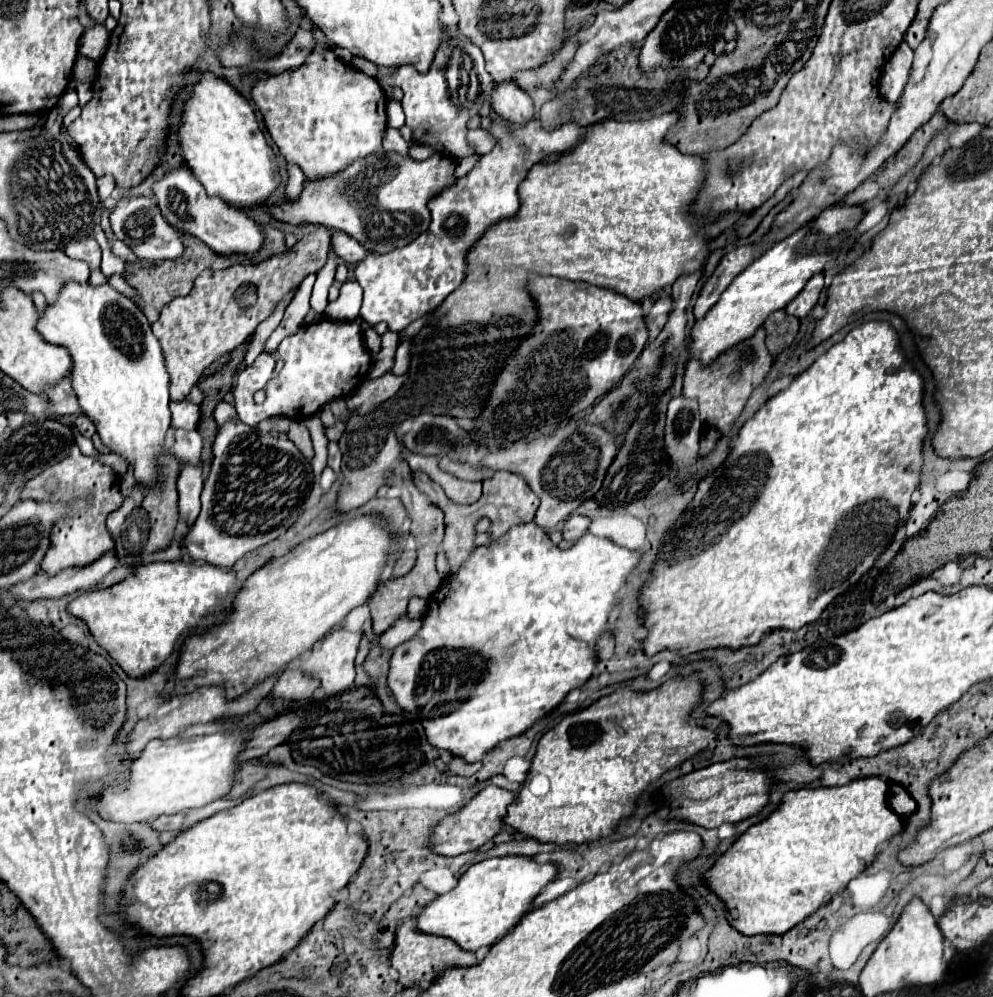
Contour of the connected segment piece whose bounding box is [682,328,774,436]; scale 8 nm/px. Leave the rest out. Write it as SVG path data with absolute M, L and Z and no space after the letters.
M758 328L754 336L734 344L730 350L720 354L718 360L714 360L714 364L702 366L702 362L698 358L692 358L686 366L682 394L686 398L698 400L700 420L706 424L712 424L722 436L726 436L734 428L736 418L742 414L752 390L758 388L766 380L766 376L772 368L774 358L766 350L764 338L766 338L764 328Z

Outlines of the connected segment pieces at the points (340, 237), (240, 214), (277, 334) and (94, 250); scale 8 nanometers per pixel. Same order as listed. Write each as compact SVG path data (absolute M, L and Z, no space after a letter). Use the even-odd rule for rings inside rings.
M334 232L332 234L332 246L334 246L336 254L346 264L358 264L358 262L362 262L370 254L362 244L354 242L354 238L350 238L348 234L342 234L342 232Z
M182 166L170 174L166 174L160 182L152 186L158 208L162 210L162 216L180 232L192 234L194 238L202 240L210 250L214 250L220 256L232 256L240 254L246 258L252 258L258 254L258 250L264 244L264 228L256 224L244 210L238 210L234 206L228 206L220 198L212 198L206 194L204 186L194 178L192 170ZM174 188L174 192L170 192Z
M308 274L302 282L302 286L296 290L292 302L288 304L286 312L284 312L284 320L280 322L280 326L274 330L274 334L270 336L264 352L274 352L278 348L278 344L294 334L294 330L298 330L298 326L302 326L306 322L306 316L310 312L310 294L312 294L312 286L314 286L316 274Z
M82 240L82 242L68 244L66 246L66 256L86 262L90 270L100 268L100 246L96 244L96 240Z

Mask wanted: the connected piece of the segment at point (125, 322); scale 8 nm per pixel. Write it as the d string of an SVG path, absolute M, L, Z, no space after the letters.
M66 284L58 296L58 300L54 304L50 304L42 314L40 314L40 322L38 322L38 332L42 334L42 338L50 344L60 344L60 346L66 346L72 354L72 360L74 360L74 368L72 368L72 388L80 400L80 408L82 412L94 422L96 426L96 432L100 434L100 440L102 444L106 444L110 448L110 452L122 456L134 470L134 476L138 480L138 484L142 486L160 486L162 478L160 478L160 458L166 454L166 448L164 448L164 438L166 438L166 432L170 428L170 422L172 422L172 414L170 414L170 398L168 398L168 372L164 368L164 358L162 358L162 350L160 350L160 344L158 344L158 338L152 334L150 330L150 322L146 320L146 316L142 314L142 310L126 296L122 296L120 292L116 292L110 284L104 284L104 286L90 286L90 284Z

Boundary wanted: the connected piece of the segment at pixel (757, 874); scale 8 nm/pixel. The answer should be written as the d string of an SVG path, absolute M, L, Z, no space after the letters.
M860 778L860 780L852 780L850 784L844 784L844 786L836 786L836 788L816 788L816 790L810 790L810 788L804 788L804 790L796 790L796 792L788 792L784 798L782 798L782 806L770 816L766 818L764 822L756 824L756 826L750 826L734 844L732 848L714 864L714 868L706 874L706 880L708 880L708 886L718 894L720 900L724 900L728 904L728 910L730 910L730 918L728 922L742 934L748 934L748 936L754 936L754 934L786 934L788 930L792 930L794 926L798 926L800 922L804 922L808 916L812 916L818 908L826 906L834 896L842 894L848 886L848 882L852 878L856 878L858 874L862 874L878 856L876 848L878 844L882 842L888 842L892 840L896 834L902 832L902 818L890 808L890 802L888 802L888 796L890 796L890 784L882 778Z

